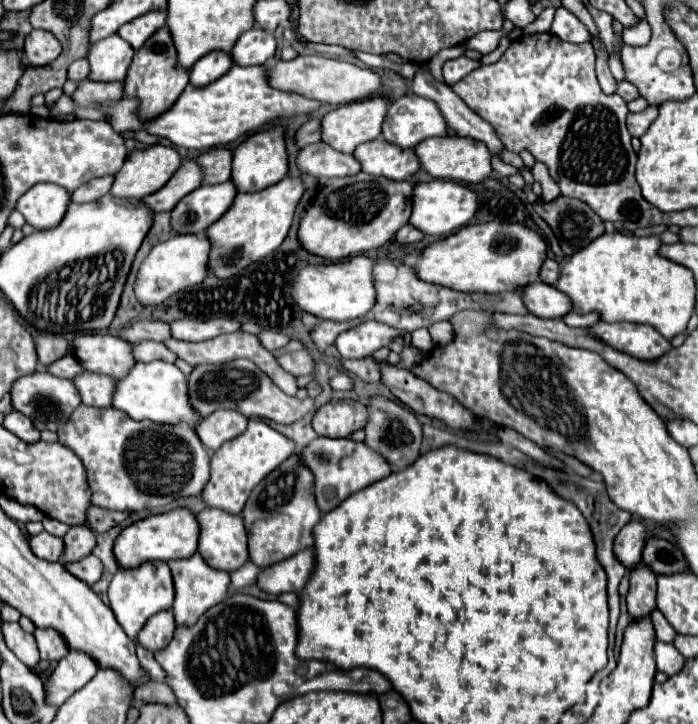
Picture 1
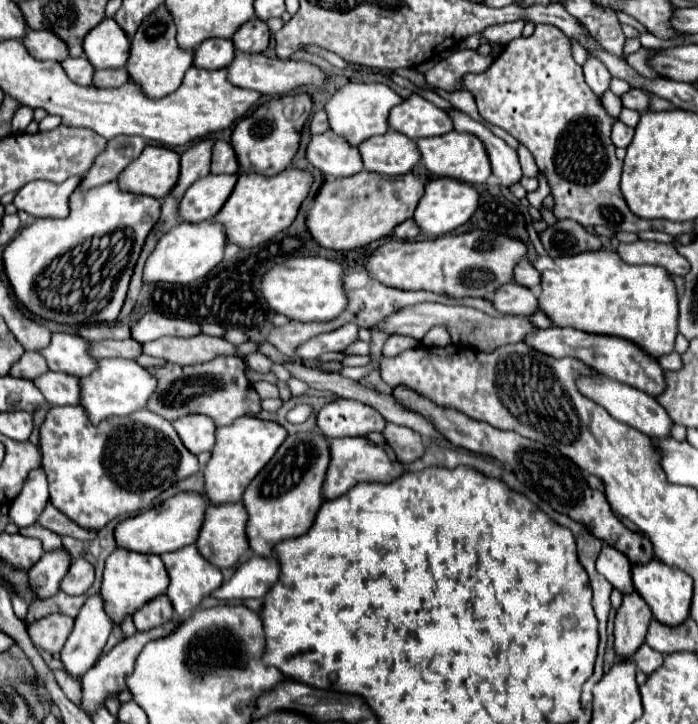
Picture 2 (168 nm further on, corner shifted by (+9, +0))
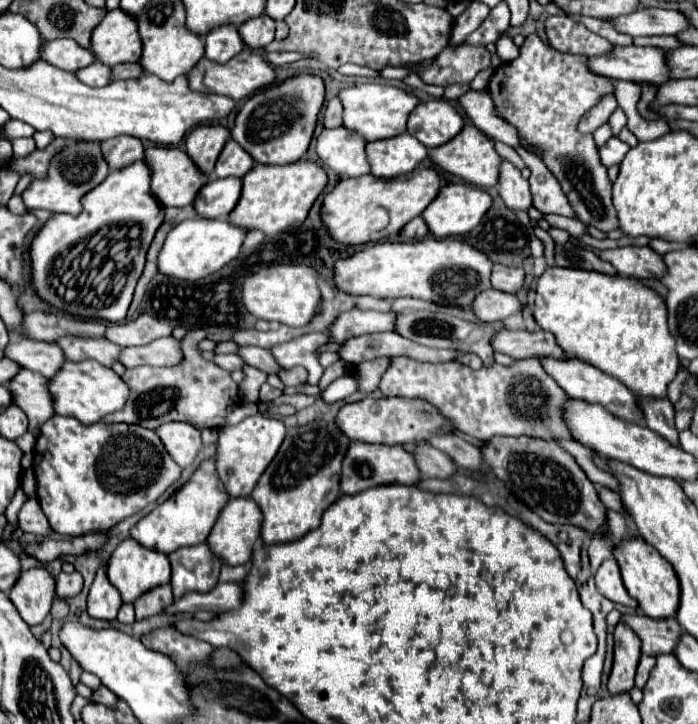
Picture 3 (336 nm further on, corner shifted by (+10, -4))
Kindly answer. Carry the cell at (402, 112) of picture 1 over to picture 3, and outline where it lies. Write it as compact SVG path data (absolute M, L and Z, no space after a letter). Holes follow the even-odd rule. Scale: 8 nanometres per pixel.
M448 100L420 102L408 118L408 134L416 136L428 150L452 140L464 128L464 116Z

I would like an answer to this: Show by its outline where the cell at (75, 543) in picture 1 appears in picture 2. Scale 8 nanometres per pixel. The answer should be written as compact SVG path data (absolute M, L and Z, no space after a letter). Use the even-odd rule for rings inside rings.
M65 548L45 552L41 560L29 570L31 588L39 598L49 598L59 590L61 578L67 574L71 564L71 554Z

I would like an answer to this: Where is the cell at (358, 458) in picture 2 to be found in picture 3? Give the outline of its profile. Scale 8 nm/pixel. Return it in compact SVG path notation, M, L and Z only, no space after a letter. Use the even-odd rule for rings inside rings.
M354 442L342 462L342 480L340 488L342 494L358 494L368 488L384 486L384 484L404 484L404 486L418 486L420 470L414 460L414 454L408 452L404 446L390 446L390 444L366 444Z

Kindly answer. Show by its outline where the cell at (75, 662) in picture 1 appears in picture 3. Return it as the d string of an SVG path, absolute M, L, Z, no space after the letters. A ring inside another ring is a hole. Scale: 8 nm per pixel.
M102 560L96 570L96 578L90 586L88 614L92 618L100 618L100 620L114 620L120 606L122 606L122 598L120 598L118 590L110 584L110 580L106 576L106 562Z

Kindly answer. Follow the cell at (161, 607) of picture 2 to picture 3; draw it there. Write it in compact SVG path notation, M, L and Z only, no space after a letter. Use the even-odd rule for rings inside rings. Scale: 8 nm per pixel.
M164 584L160 588L152 588L150 592L142 594L138 602L134 602L136 620L142 620L146 616L162 612L164 606L170 604L170 602L172 602L172 588L170 588L170 584Z

